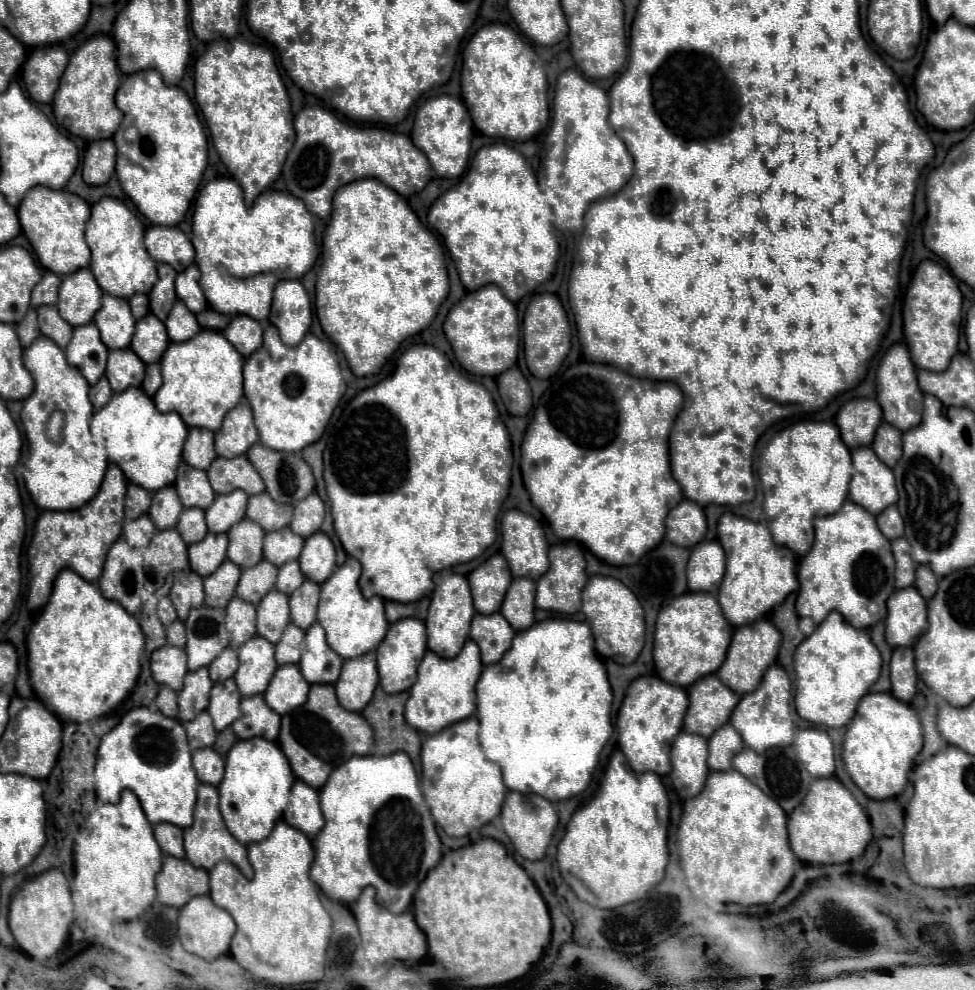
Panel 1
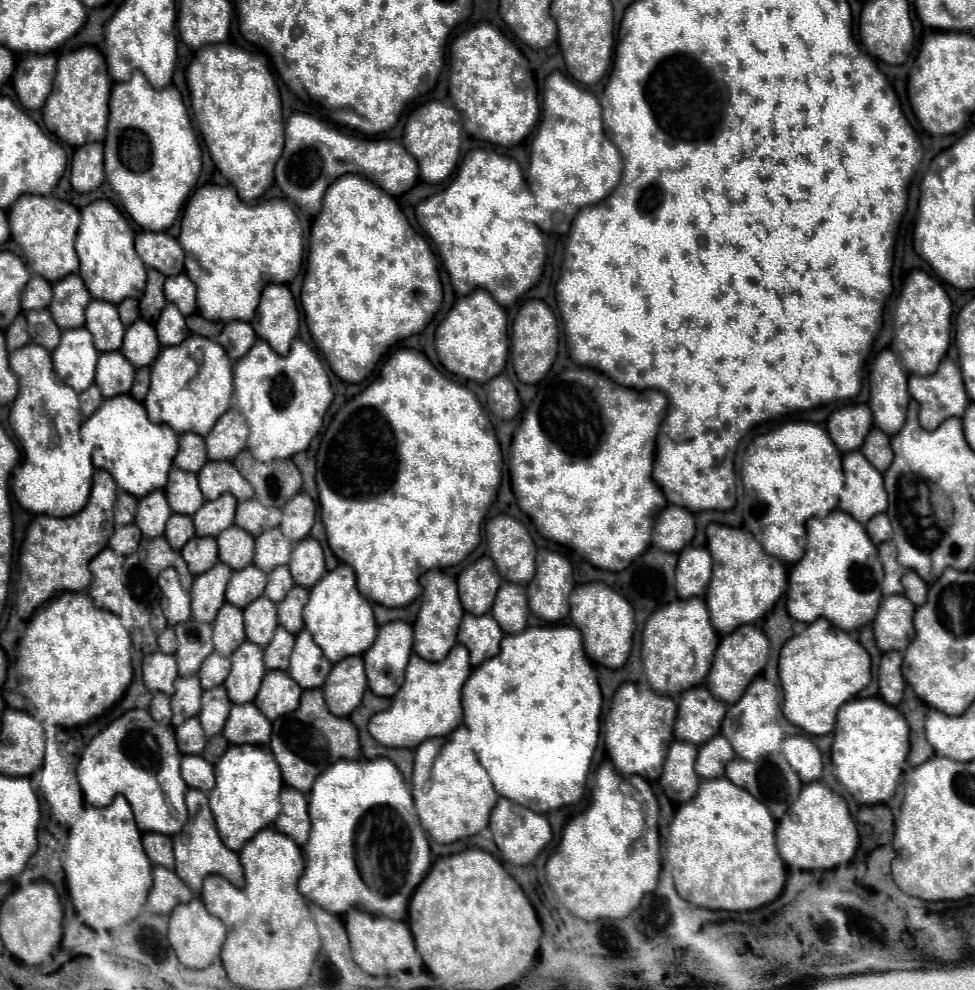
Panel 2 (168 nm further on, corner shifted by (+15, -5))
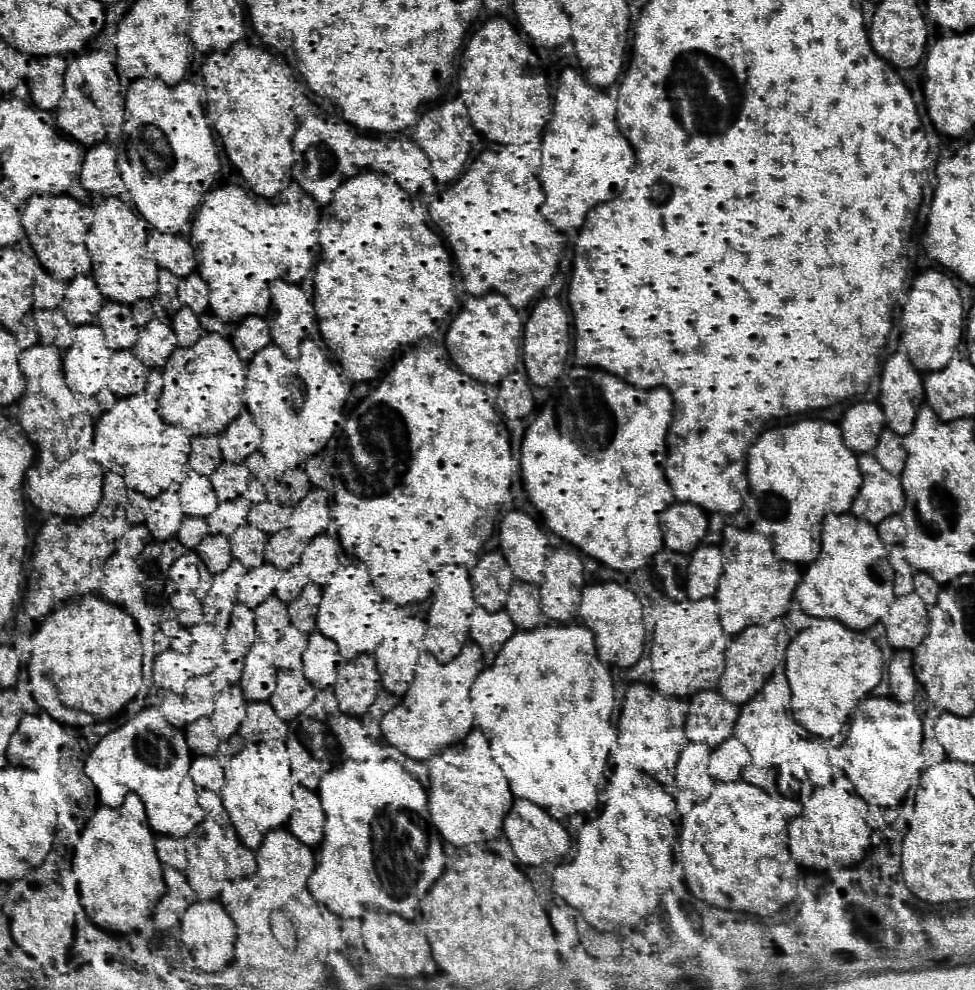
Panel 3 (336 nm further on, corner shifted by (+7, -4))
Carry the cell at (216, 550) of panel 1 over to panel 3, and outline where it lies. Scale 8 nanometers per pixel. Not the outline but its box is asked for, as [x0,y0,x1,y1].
[196,534,232,574]

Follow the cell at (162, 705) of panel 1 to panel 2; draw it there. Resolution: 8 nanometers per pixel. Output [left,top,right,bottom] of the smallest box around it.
[148,693,172,725]

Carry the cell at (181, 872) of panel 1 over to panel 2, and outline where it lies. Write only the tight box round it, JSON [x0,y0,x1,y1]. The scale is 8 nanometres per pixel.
[146,867,192,915]

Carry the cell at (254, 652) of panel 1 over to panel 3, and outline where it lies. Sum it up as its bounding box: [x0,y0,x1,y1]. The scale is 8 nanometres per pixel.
[240,640,276,700]

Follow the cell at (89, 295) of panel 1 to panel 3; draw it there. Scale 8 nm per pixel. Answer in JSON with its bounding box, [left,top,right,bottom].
[58,274,100,326]

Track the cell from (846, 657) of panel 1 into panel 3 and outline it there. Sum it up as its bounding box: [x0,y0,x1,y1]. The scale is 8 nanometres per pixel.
[786,620,883,738]

